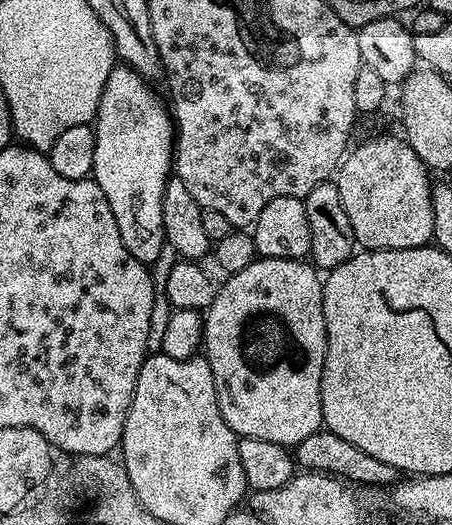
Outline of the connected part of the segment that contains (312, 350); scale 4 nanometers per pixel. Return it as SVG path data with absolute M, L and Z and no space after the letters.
M264 256L245 266L245 270L230 273L224 280L227 281L218 285L211 304L205 309L201 347L213 370L221 414L240 438L265 438L265 442L284 446L305 442L309 434L323 428L321 374L325 366L327 331L320 273L303 260Z

